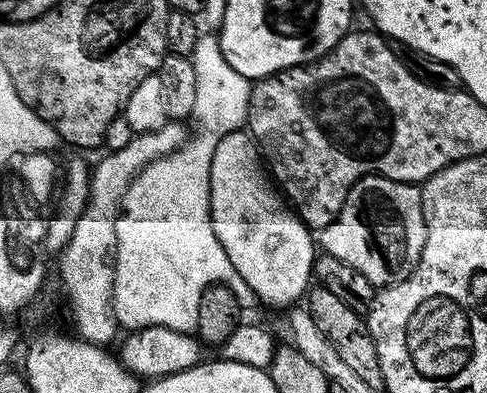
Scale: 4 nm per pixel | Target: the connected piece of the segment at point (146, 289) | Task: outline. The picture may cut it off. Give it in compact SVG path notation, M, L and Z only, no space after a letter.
M199 33L192 61L196 68L196 108L192 118L202 127L199 128L198 135L195 138L193 135L179 150L148 164L134 177L122 199L122 213L116 224L118 252L114 259L114 319L119 327L130 332L142 330L146 326L194 332L197 328L201 294L211 283L230 280L228 278L234 281L232 289L242 310L249 312L256 306L252 288L244 284L244 276L235 274L232 260L228 260L228 252L224 252L220 240L216 240L216 232L210 219L212 152L216 152L216 144L223 136L246 126L252 82L251 79L240 76L240 72L236 72L236 68L232 68L232 64L224 60L224 52L215 33Z

